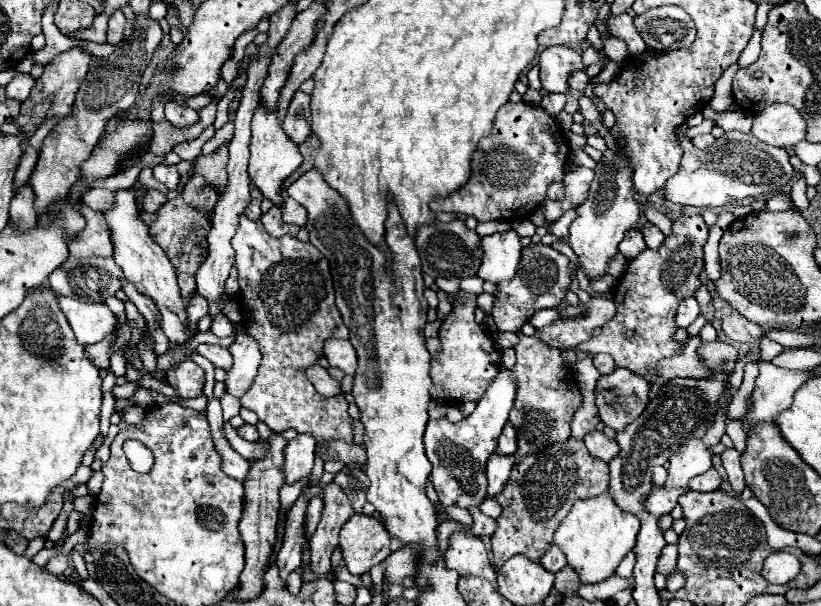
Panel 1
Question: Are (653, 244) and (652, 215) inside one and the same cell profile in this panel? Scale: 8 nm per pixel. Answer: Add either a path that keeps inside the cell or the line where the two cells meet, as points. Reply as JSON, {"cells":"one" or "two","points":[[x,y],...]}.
{"cells":"two","points":[[649,223],[659,228],[659,230],[661,230],[665,237]]}

